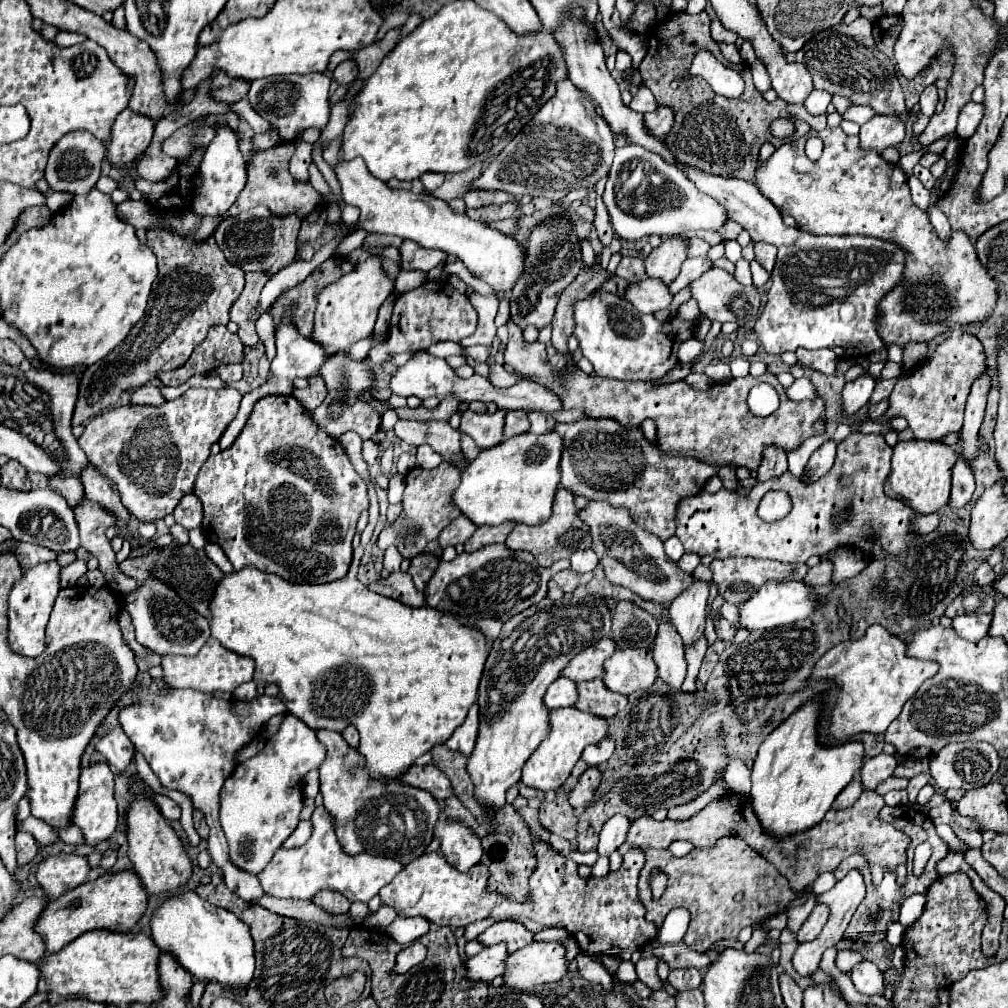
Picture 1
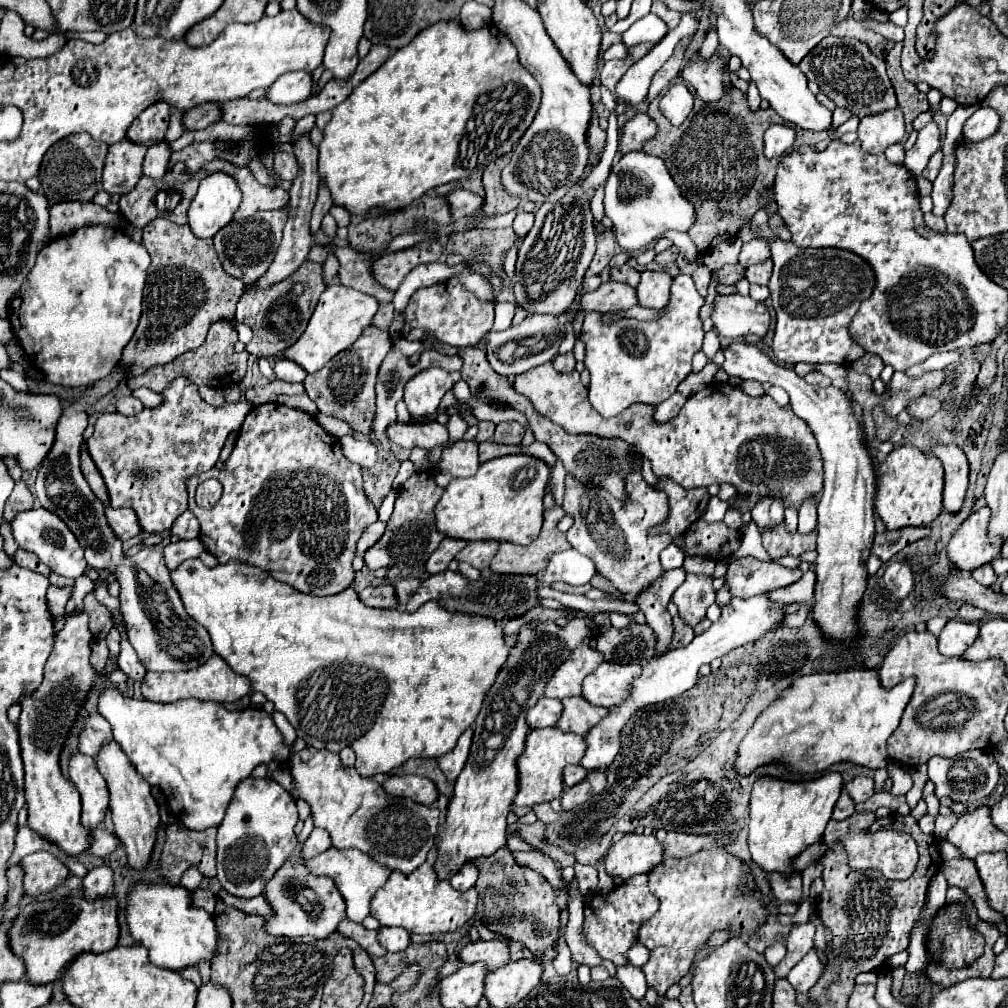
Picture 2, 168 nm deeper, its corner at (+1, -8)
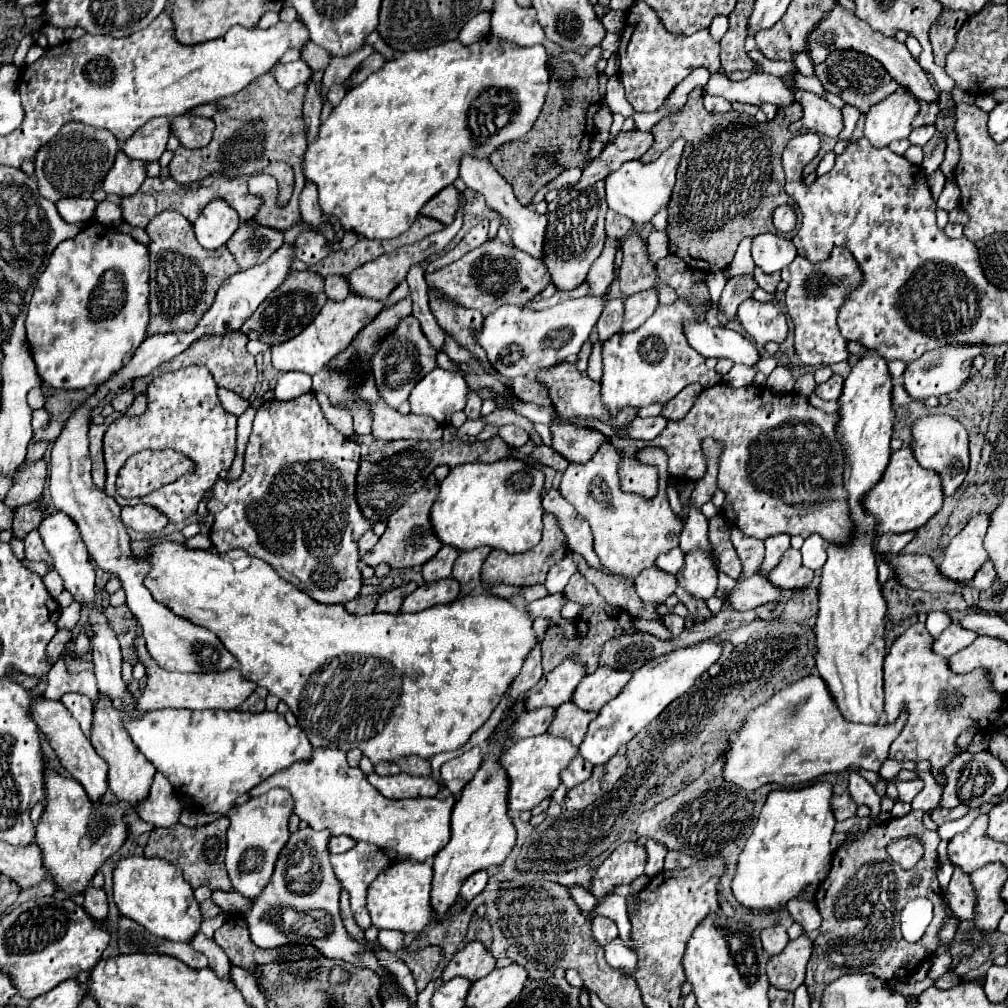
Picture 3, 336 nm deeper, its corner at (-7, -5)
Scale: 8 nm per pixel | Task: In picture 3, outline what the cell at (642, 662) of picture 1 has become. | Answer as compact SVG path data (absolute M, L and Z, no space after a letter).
M600 666L594 674L584 676L572 694L572 702L580 710L598 712L608 700L620 694L620 688L630 680L630 672L616 672L608 666Z

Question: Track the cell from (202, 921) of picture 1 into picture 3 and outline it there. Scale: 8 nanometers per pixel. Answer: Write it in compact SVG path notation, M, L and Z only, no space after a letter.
M128 856L116 864L112 882L114 902L120 914L136 920L154 936L174 942L190 942L192 936L196 936L200 930L200 906L194 898L194 890L184 880L176 864L170 864L164 858Z

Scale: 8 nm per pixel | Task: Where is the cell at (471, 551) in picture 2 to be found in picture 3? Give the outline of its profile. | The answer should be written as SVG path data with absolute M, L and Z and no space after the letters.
M474 548L470 552L458 554L458 558L454 562L452 578L456 578L460 582L462 594L470 594L472 590L476 590L480 586L480 568L490 552L492 552L490 548Z

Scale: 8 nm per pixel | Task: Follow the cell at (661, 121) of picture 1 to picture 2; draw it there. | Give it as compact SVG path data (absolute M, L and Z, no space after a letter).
M636 115L634 119L626 121L624 125L624 137L620 143L622 153L628 151L640 151L646 141L650 141L656 135L658 127L648 115Z

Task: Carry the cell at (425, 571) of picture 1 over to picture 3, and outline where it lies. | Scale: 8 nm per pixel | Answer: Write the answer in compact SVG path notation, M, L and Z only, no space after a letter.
M410 582L410 584L402 586L402 588L396 588L396 590L384 592L384 594L378 598L378 604L376 604L374 612L390 612L390 614L398 612L402 600L404 600L408 594L412 594L414 590L416 590L416 582Z

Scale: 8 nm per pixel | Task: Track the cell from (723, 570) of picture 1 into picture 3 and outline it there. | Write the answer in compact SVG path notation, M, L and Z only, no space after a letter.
M790 548L780 564L776 566L776 572L772 572L770 580L784 588L784 590L798 590L798 588L806 588L812 580L814 580L814 572L804 568L802 566L802 558L800 558L800 552Z

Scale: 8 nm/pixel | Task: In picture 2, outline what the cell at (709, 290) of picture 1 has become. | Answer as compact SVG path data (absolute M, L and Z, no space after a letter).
M738 293L714 297L714 311L710 315L720 337L738 339L746 335L764 337L770 325L770 313L764 303Z

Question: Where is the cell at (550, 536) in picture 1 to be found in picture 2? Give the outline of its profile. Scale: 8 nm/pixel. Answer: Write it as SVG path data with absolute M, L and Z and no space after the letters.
M562 507L546 509L540 535L530 545L516 545L504 541L496 557L492 559L490 569L496 573L542 573L554 553L572 547L566 541L566 535L558 529L558 523L564 515L566 511Z

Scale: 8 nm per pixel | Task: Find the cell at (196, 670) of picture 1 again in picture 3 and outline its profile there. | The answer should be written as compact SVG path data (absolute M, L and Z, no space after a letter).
M142 636L136 638L135 646L140 661L148 671L148 684L136 702L136 708L140 708L142 712L152 712L152 710L162 710L162 708L236 710L256 688L256 684L252 684L250 680L244 680L238 668L232 668L228 672L216 672L216 674L182 674L182 672L162 670L149 655Z

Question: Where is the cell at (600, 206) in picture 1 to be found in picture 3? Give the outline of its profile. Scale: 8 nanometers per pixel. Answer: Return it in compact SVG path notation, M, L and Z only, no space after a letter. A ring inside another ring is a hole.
M592 48L588 52L588 56L580 58L574 52L564 52L562 60L574 66L574 76L572 76L572 86L570 88L562 88L560 86L560 76L556 72L550 74L550 90L546 92L546 102L542 106L542 112L536 120L536 124L530 128L530 132L518 140L510 140L502 146L498 146L492 154L492 166L512 184L514 194L518 198L520 204L530 206L534 194L546 186L550 180L558 178L560 172L564 172L566 168L574 168L574 166L588 166L590 160L586 158L588 152L588 144L594 136L594 114L600 110L600 102L602 96L598 94L598 72L596 72L596 62L600 60L600 52L602 48ZM536 152L542 152L544 156L548 156L548 160L552 162L552 168L546 174L534 174L532 170L532 160L536 156Z

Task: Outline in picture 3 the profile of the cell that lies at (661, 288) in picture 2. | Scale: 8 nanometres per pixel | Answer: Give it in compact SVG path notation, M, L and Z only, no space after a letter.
M644 290L634 296L628 296L624 300L624 322L620 332L632 332L638 326L642 326L656 310L656 304L658 304L656 290Z

